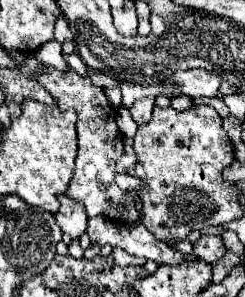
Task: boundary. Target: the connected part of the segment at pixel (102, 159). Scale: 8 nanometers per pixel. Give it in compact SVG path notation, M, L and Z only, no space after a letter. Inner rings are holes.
M51 66L45 68L43 74L37 76L39 84L57 100L59 110L75 108L79 120L77 120L77 136L79 136L79 152L75 160L75 176L69 184L69 190L65 192L69 198L81 202L89 216L107 216L111 222L131 228L137 226L141 220L141 214L137 210L135 192L133 190L121 190L115 182L117 170L115 164L123 156L123 136L115 124L115 108L107 102L103 88L95 86L89 78L79 76L75 70L59 72Z

